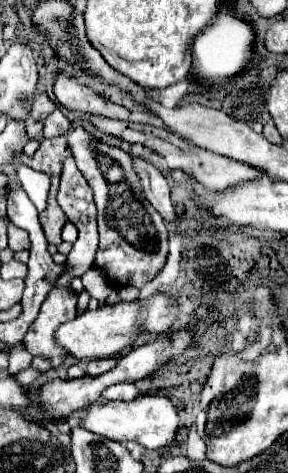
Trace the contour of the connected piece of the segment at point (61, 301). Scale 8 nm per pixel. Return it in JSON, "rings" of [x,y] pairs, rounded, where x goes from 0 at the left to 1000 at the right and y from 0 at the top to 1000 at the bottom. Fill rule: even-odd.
{"rings":[[[191,607],[170,615],[170,628],[149,636],[128,674],[101,687],[87,704],[87,734],[108,751],[142,751],[177,763],[177,776],[212,772],[233,755],[233,742],[184,721],[198,687],[247,679],[267,666],[267,632],[240,624],[233,611]]]}

